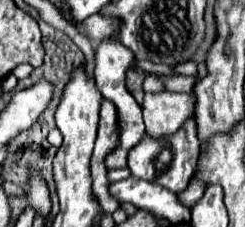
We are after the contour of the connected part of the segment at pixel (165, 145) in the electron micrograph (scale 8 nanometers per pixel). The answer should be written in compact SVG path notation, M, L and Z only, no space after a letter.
M192 115L178 133L168 135L166 139L150 139L150 135L144 133L142 141L136 147L132 147L128 153L128 169L130 169L132 177L156 181L162 187L166 187L168 191L178 195L188 187L190 179L194 177L198 155L200 155L198 127L196 127L196 117Z

